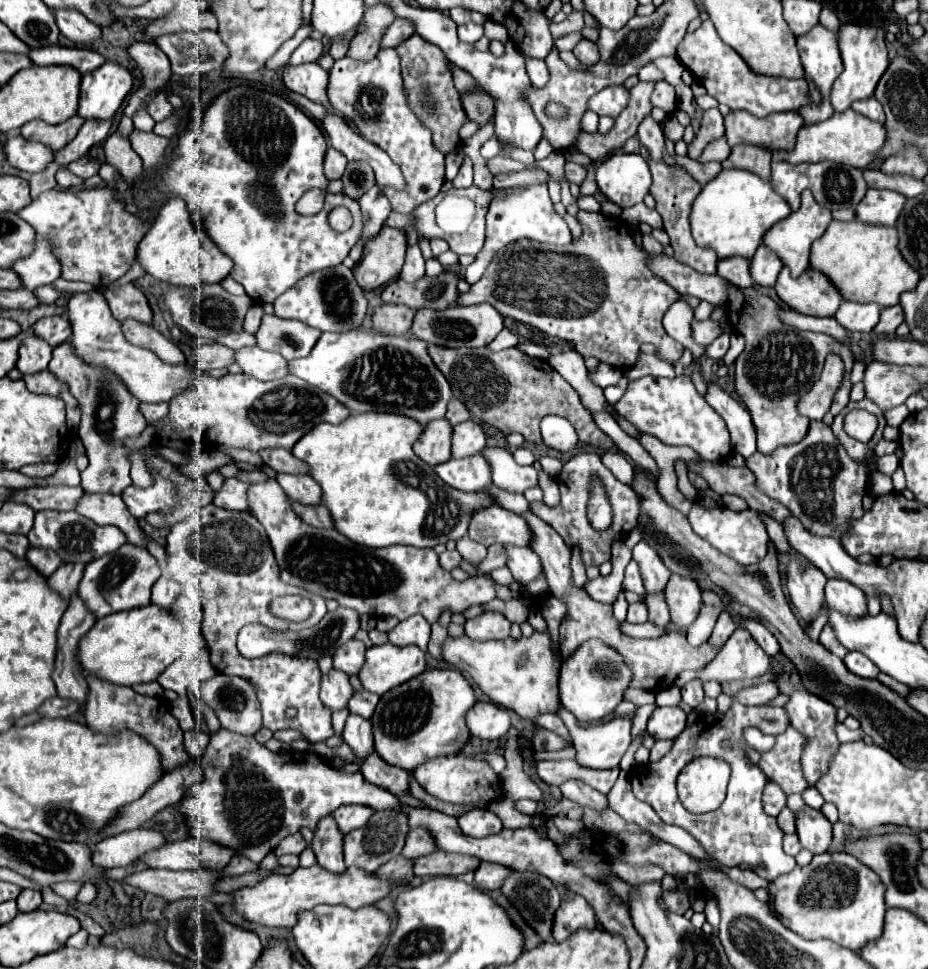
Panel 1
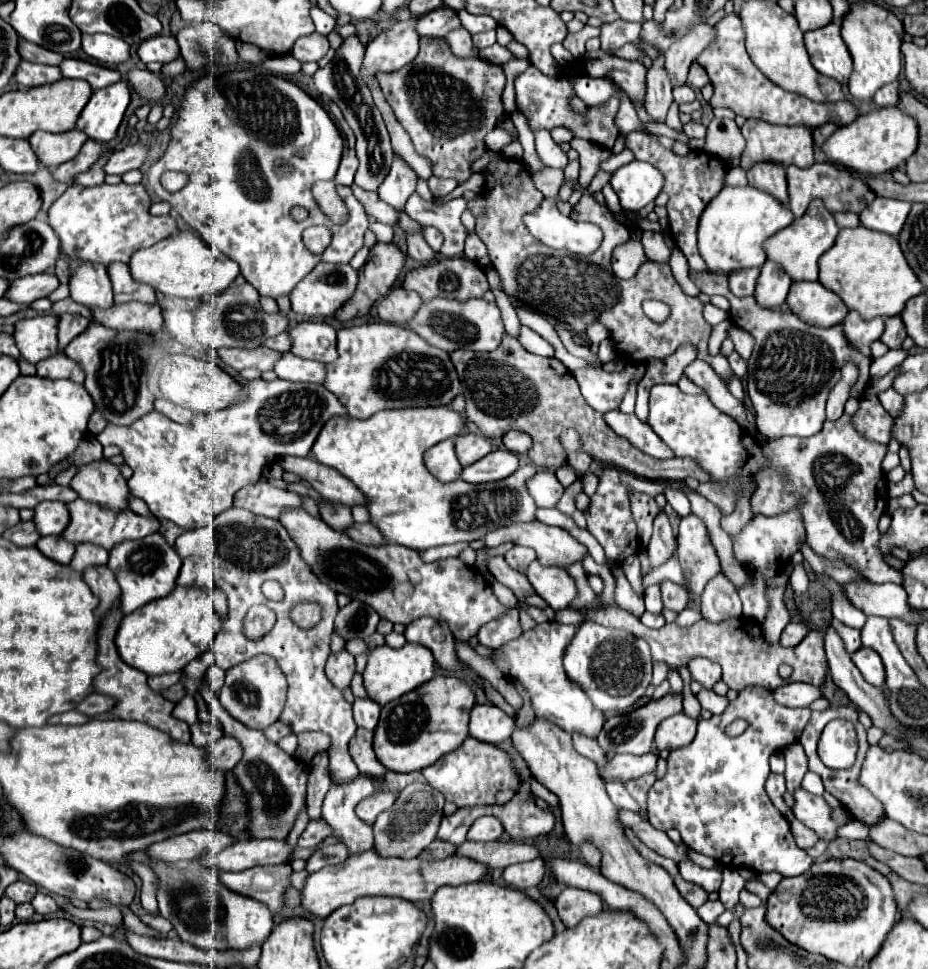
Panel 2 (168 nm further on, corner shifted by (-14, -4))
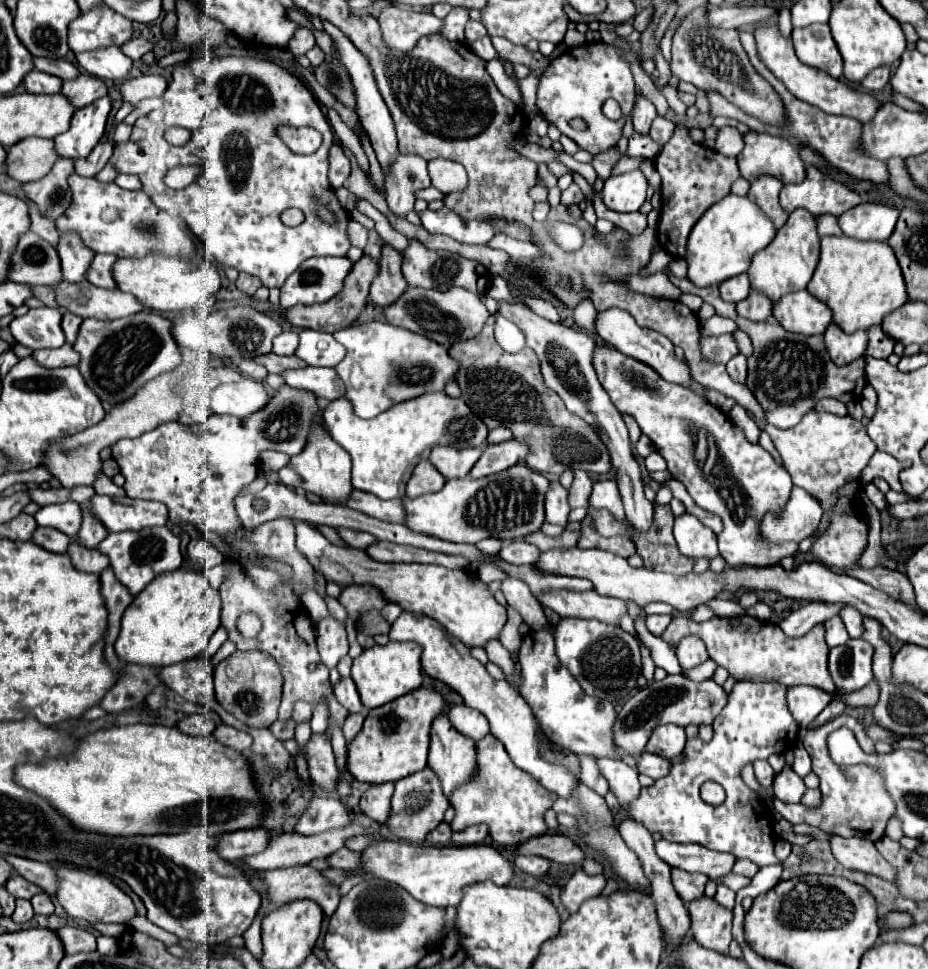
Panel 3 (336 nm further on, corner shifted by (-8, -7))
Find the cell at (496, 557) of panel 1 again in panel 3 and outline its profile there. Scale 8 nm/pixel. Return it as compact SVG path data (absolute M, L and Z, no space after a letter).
M509 541L499 551L499 557L513 565L525 565L525 563L533 565L533 563L537 563L539 555L541 555L541 551L535 545L525 543L525 541Z

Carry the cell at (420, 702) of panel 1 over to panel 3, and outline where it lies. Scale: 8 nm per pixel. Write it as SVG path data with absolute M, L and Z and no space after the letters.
M415 689L387 705L371 709L361 731L347 743L347 771L361 783L399 781L415 771L425 769L429 751L431 721L443 713L445 699L431 689Z

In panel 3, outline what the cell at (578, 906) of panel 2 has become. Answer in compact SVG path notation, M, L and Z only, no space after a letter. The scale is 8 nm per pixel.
M577 869L571 873L567 885L563 887L561 901L569 909L569 913L575 913L585 899L601 895L603 887L605 887L603 875L587 875L583 869Z

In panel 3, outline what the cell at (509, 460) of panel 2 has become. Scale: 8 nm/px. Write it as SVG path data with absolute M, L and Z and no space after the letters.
M509 439L497 445L487 445L481 459L475 463L469 475L477 479L477 477L487 477L487 475L505 471L517 465L519 461L525 461L527 453L529 453L529 447L525 447L525 443L517 439Z

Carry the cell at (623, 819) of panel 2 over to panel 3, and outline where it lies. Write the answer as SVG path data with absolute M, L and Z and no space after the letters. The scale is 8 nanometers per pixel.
M661 839L655 843L655 849L657 849L657 855L671 867L705 873L709 879L715 879L715 881L719 877L729 875L737 861L735 855L709 851L697 843L681 845L681 843L671 843Z

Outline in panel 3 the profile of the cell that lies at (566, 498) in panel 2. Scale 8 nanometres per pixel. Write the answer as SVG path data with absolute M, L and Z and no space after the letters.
M575 471L575 479L569 489L571 507L587 507L591 497L591 487L593 487L591 477L585 471Z

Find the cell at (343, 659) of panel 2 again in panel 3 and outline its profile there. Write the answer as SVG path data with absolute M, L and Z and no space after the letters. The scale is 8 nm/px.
M331 615L321 619L317 623L317 649L327 669L335 669L337 661L349 651L345 625L337 623L337 619L333 619Z

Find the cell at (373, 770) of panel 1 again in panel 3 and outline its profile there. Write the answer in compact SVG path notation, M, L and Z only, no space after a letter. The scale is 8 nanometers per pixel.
M347 715L345 719L345 725L343 725L343 733L347 739L353 739L361 727L363 727L363 721L365 721L365 715Z

